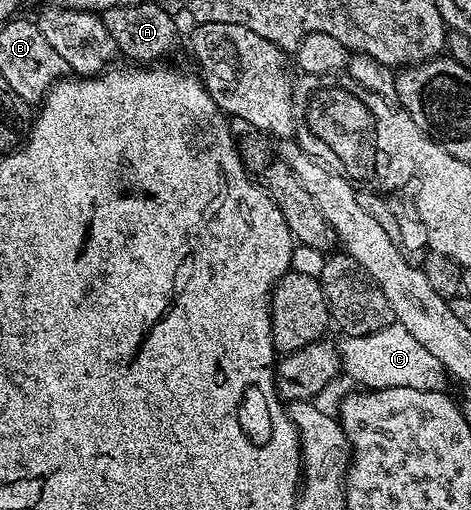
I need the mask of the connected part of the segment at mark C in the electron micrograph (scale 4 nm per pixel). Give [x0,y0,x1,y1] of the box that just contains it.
[338,323,441,390]

